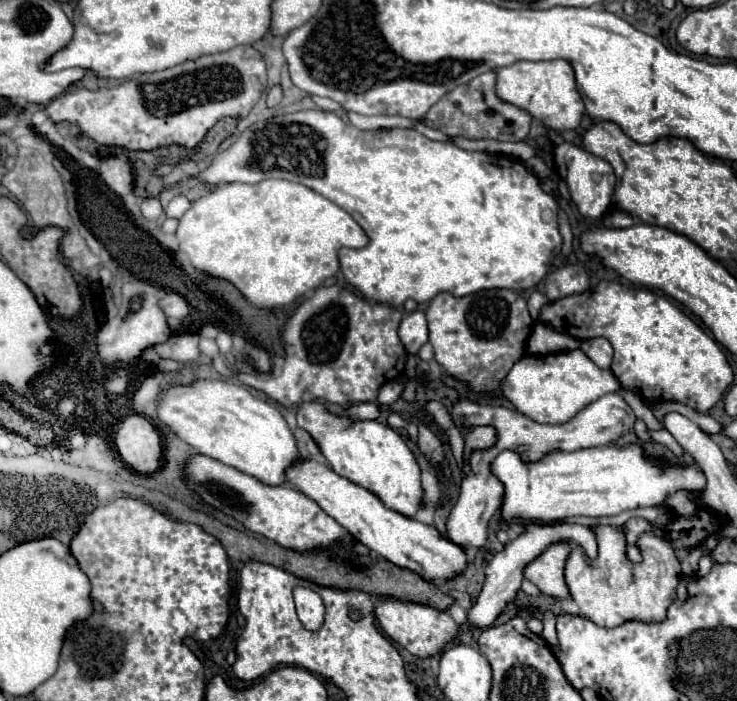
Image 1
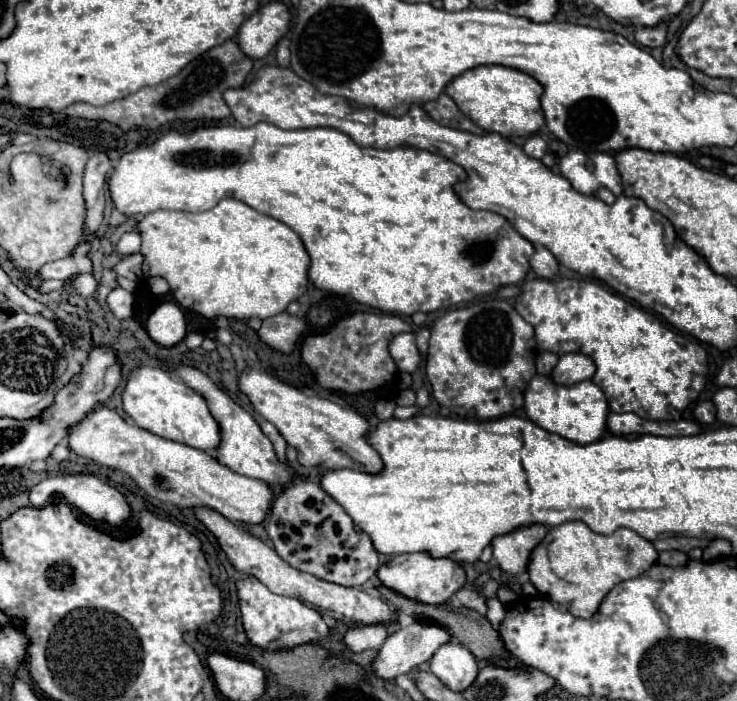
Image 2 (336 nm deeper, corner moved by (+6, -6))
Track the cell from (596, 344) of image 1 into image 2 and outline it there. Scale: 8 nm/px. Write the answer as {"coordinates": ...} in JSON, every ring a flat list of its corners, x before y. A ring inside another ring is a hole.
{"coordinates":[[567,353,559,357,557,367,553,369,551,377,553,381,561,383,561,385,573,385,585,379,591,379,595,375,597,367,593,363,591,357,583,355,583,353]]}

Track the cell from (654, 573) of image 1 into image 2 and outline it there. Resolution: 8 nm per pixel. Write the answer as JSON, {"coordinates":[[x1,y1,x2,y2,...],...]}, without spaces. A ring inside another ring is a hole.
{"coordinates":[[567,521,551,527,547,537,531,553,527,567,531,583,549,601,563,605,569,613,589,619,597,613,603,597,621,581,639,577,659,559,651,541,639,537,631,529,617,529,611,535,593,533,583,521]]}

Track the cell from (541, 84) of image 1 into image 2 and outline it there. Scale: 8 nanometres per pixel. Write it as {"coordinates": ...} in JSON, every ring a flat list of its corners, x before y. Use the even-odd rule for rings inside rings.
{"coordinates":[[481,65,465,71,461,77,455,77,445,91,455,99,457,107,485,131,499,133,503,137,529,137,545,125,541,109,543,85,523,71,503,65]]}

